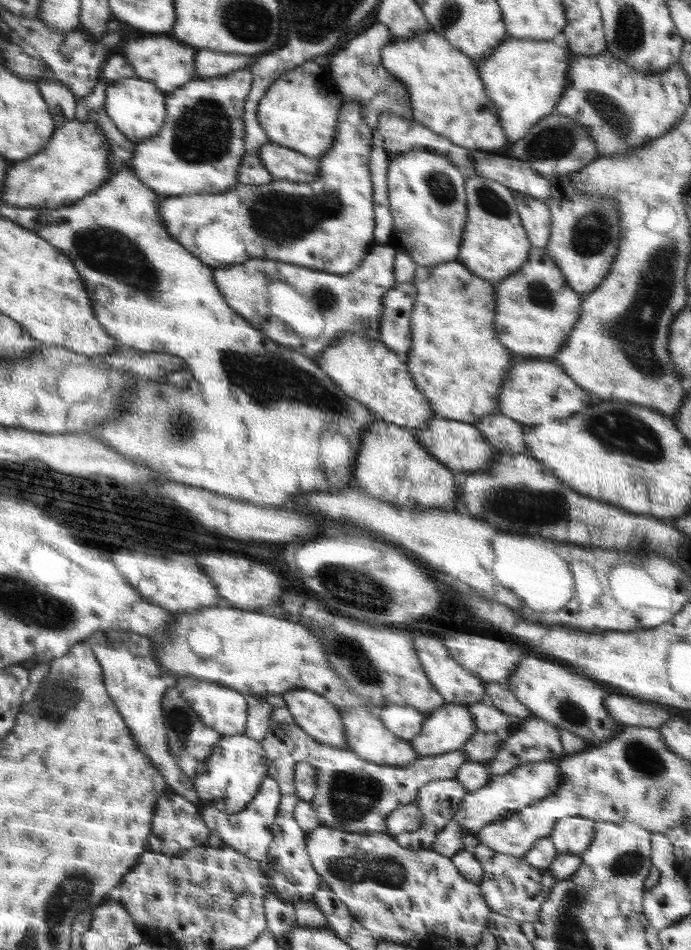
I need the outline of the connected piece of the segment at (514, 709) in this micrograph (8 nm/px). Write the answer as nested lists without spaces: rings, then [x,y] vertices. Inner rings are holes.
[[[486,682],[485,702],[505,712],[507,715],[522,722],[532,718],[533,714],[528,707],[518,701],[518,697],[508,689],[507,685],[497,682]]]

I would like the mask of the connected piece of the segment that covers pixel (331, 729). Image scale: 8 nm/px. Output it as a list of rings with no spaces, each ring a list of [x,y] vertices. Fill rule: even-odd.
[[[306,688],[284,692],[286,708],[295,723],[314,740],[346,749],[346,731],[338,709],[324,696]]]

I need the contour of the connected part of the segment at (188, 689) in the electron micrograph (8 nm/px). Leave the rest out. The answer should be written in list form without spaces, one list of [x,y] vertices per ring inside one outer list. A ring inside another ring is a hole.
[[[188,675],[178,678],[175,685],[178,686],[182,697],[194,709],[194,714],[200,718],[200,721],[210,726],[211,729],[216,729],[223,736],[244,734],[248,718],[248,698],[238,690]]]

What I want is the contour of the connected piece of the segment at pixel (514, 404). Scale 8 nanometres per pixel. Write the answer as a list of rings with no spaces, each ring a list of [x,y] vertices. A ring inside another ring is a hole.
[[[552,359],[516,364],[506,372],[498,396],[498,413],[528,426],[555,422],[556,418],[570,418],[572,414],[597,403],[590,391],[582,389],[562,366]]]

